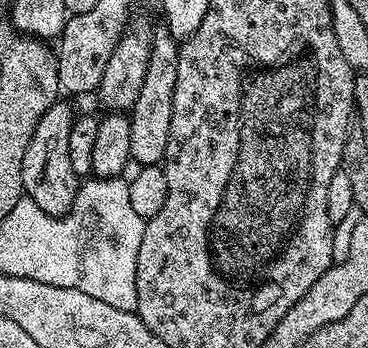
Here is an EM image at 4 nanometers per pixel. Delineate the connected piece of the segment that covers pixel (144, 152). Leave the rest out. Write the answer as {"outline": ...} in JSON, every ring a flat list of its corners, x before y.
{"outline":[[160,31,152,38,150,63,146,71,146,79,142,83,142,91,130,111,130,151,132,161,137,166,160,165,166,155,166,143,170,143,170,119,174,107,174,79,178,79,177,38,166,31]]}

